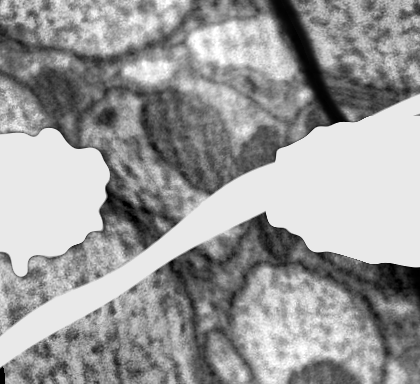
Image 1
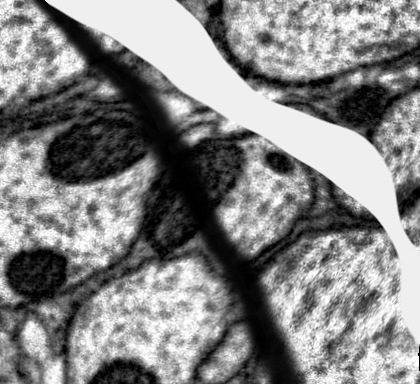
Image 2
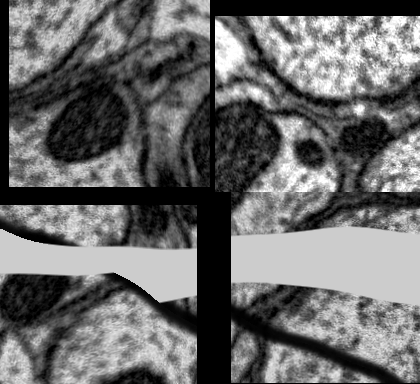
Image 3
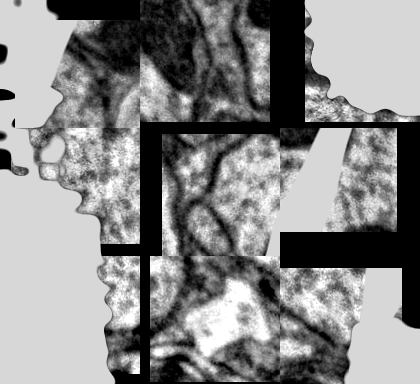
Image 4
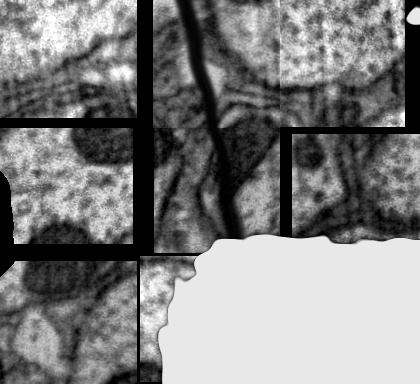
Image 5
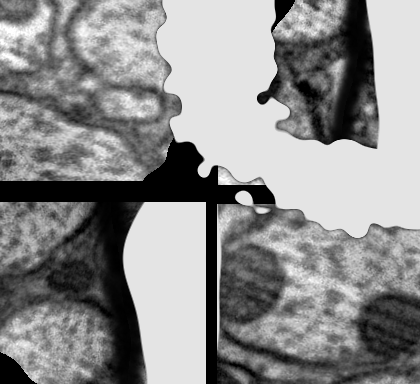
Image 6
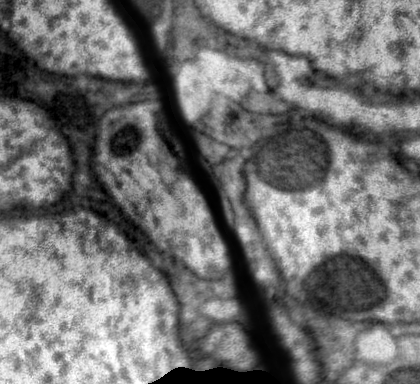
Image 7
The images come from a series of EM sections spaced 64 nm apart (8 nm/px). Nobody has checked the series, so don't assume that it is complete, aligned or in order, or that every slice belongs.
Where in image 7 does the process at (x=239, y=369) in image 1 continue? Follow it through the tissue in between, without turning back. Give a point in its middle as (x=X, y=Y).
(x=226, y=340)

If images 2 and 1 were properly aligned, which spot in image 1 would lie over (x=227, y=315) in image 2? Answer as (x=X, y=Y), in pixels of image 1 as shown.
(x=231, y=326)

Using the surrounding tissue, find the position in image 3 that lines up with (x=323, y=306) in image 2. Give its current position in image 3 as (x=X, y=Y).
(x=384, y=312)

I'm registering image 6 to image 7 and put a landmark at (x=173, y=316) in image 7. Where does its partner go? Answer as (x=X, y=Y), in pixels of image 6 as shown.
(x=47, y=112)

